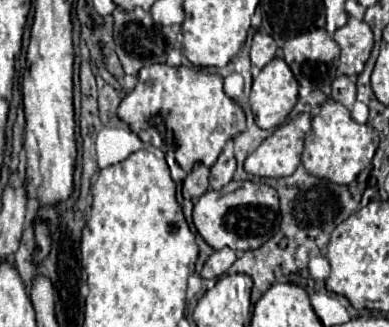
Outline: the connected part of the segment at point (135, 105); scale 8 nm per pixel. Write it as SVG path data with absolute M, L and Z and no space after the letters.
M165 63L149 65L139 71L137 87L121 101L119 119L125 121L143 143L153 143L153 133L147 129L147 115L161 115L163 127L167 127L175 137L175 157L185 173L193 169L195 163L211 167L225 143L245 129L243 109L223 93L223 77L211 75L206 69L197 67L171 67Z

